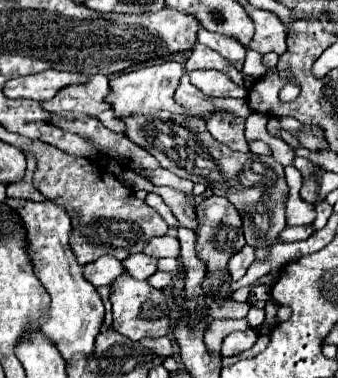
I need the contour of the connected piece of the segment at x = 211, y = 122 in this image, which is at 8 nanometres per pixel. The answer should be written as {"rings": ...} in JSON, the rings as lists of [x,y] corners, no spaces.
{"rings":[[[230,112],[206,118],[206,126],[208,126],[210,134],[218,142],[224,142],[226,146],[240,150],[240,152],[248,150],[248,142],[244,138],[244,124],[246,124],[246,118],[234,116]]]}

